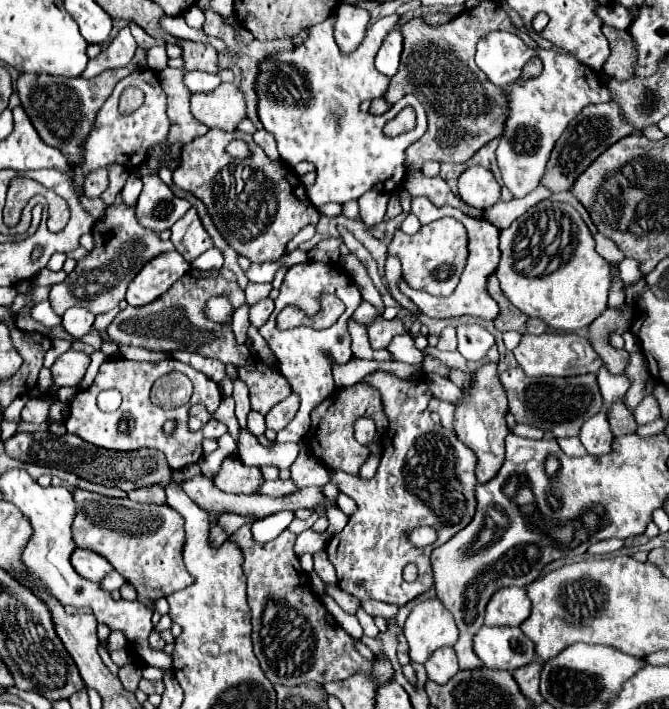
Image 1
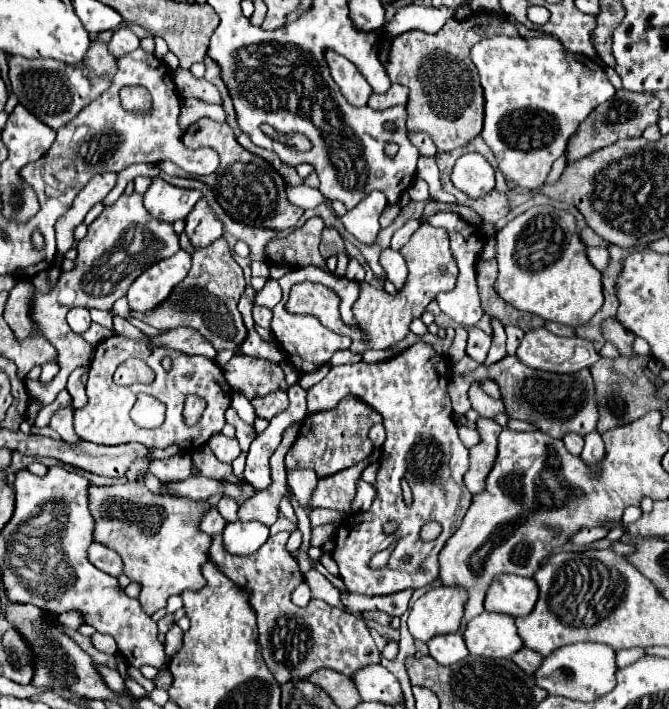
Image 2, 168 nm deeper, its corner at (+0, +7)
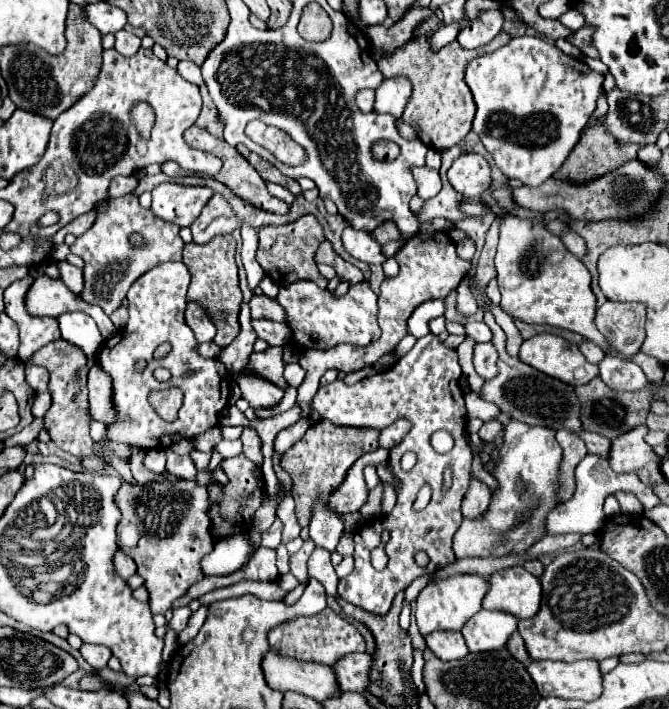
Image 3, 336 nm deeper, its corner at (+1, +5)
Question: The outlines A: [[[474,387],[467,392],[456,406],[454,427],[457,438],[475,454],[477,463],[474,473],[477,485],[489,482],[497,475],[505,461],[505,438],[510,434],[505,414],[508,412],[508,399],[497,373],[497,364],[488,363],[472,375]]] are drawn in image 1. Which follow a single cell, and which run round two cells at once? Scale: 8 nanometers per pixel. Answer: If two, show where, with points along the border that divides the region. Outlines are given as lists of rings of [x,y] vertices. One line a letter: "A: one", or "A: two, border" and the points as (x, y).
A: one

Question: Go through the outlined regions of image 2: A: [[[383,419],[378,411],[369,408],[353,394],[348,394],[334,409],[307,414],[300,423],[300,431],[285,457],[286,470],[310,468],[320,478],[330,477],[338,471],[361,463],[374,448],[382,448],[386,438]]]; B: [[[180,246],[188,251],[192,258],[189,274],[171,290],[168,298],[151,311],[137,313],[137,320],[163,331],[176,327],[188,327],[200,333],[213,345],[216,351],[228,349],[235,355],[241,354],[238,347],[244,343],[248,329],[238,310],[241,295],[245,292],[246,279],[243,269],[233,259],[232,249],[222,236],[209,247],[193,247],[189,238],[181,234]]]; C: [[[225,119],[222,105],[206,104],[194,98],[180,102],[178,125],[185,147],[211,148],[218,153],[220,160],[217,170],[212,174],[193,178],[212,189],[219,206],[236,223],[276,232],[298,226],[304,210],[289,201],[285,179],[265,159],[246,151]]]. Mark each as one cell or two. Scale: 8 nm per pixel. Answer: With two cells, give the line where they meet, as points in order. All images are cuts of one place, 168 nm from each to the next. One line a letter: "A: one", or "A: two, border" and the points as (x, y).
A: two, border (381, 423), (377, 422), (368, 429), (368, 439), (374, 447)
B: one
C: two, border (224, 122), (202, 116), (195, 120), (183, 134)

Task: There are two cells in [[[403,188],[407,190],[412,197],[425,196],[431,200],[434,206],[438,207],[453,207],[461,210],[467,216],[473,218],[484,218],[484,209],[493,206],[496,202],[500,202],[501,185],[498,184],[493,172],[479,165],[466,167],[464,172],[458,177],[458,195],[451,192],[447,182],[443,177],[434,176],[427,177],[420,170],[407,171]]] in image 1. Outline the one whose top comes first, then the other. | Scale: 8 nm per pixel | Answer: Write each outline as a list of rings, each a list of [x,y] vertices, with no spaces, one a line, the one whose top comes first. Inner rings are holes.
[[[479,165],[466,167],[458,177],[458,195],[473,208],[484,210],[500,202],[501,185],[493,172]]]
[[[420,170],[407,171],[403,188],[412,197],[425,196],[431,200],[434,206],[453,207],[461,210],[467,216],[473,218],[484,218],[484,210],[479,210],[465,204],[459,195],[451,192],[443,177],[427,177]]]

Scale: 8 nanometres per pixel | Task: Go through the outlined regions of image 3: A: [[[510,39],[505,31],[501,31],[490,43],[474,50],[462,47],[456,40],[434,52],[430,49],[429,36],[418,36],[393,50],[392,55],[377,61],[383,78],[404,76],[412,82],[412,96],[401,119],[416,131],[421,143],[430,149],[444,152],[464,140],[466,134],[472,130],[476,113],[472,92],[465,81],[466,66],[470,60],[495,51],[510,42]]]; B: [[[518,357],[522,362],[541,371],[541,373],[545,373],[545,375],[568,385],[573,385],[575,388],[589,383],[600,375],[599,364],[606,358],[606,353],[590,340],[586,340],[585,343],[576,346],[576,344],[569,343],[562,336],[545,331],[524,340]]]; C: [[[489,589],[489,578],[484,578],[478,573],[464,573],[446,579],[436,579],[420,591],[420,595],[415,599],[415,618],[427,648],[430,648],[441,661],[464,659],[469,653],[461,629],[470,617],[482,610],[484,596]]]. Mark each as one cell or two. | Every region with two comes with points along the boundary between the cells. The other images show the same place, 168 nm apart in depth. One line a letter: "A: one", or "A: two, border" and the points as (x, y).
A: one
B: two, border (579, 346), (579, 351), (583, 356), (590, 363), (598, 366)
C: two, border (460, 631), (437, 629), (424, 636)

